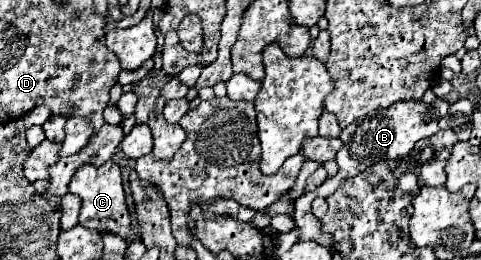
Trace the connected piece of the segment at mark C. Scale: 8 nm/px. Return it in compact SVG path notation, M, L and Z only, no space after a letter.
M108 160L98 168L92 164L84 164L72 176L68 190L82 198L82 208L80 208L80 224L82 226L94 228L98 232L112 232L122 238L130 236L130 214L128 214L128 206L126 206L126 198L124 198L120 168L114 160Z

